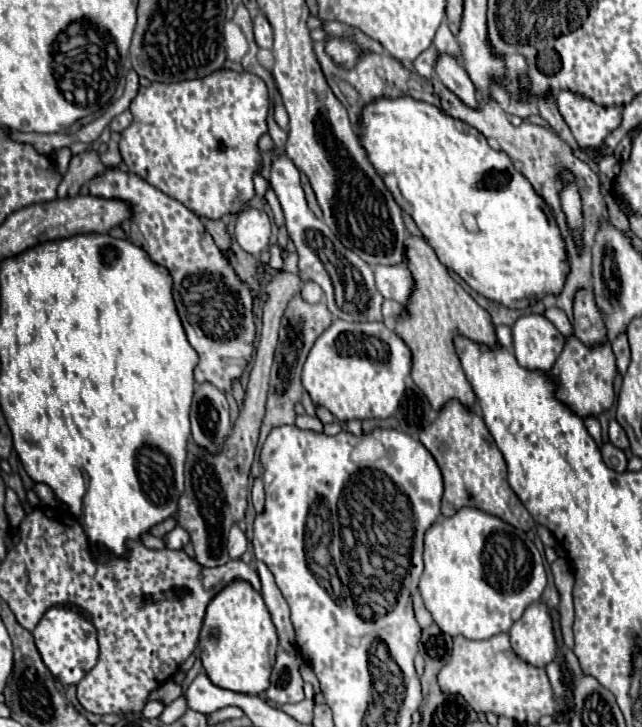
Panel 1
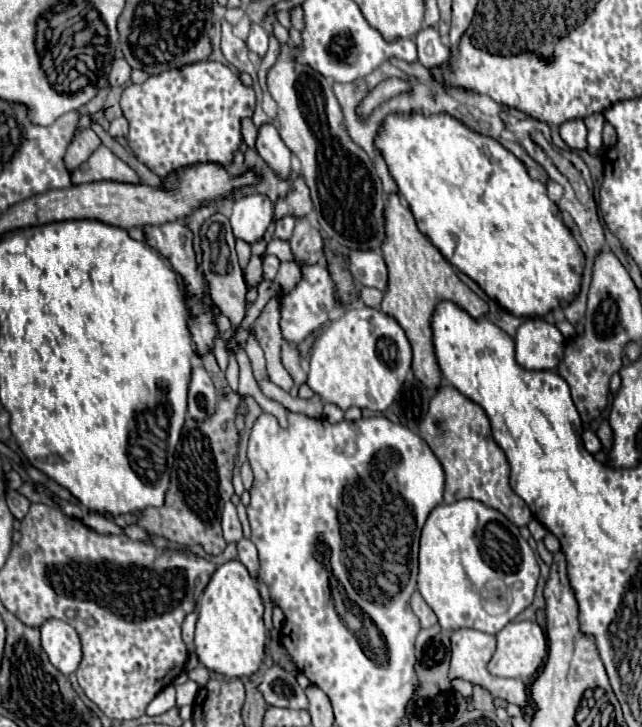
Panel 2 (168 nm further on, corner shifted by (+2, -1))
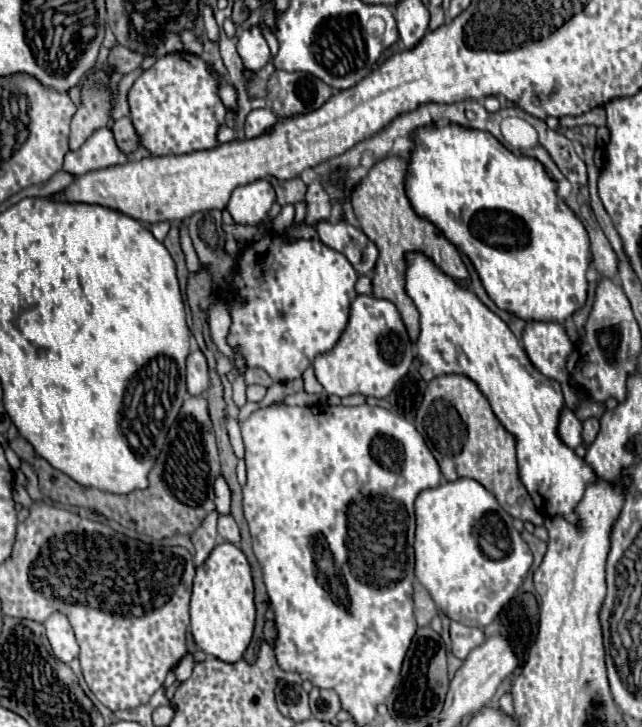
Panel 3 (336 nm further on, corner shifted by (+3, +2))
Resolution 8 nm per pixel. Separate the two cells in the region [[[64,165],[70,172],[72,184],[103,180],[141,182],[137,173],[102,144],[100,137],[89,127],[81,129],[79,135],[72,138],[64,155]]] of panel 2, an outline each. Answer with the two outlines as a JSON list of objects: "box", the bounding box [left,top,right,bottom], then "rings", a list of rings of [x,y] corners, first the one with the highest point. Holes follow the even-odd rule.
[{"box":[64,127,102,172],"rings":[[[89,127],[81,129],[79,135],[72,138],[64,155],[64,165],[69,172],[80,167],[82,163],[87,162],[91,153],[102,145],[100,137]]]},{"box":[70,144,141,185],"rings":[[[104,144],[91,153],[87,162],[70,172],[70,179],[72,184],[77,185],[103,180],[136,184],[141,182],[137,173]]]}]

